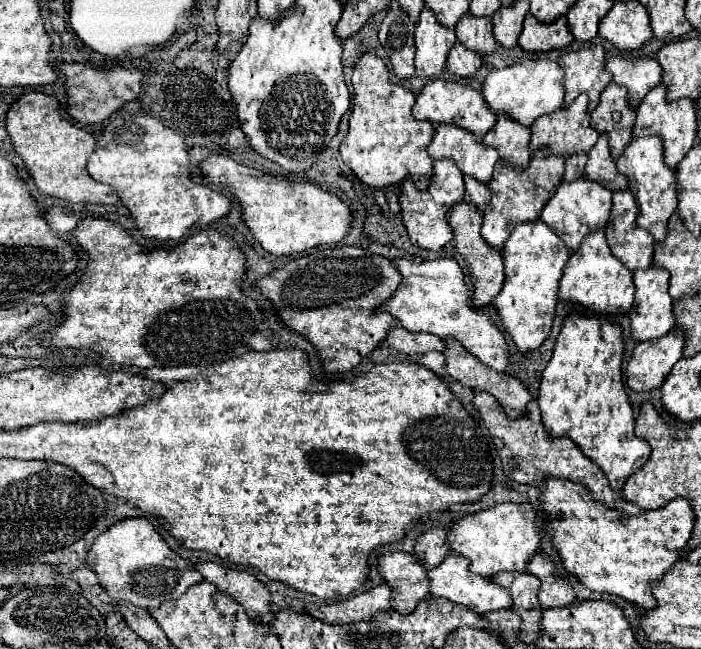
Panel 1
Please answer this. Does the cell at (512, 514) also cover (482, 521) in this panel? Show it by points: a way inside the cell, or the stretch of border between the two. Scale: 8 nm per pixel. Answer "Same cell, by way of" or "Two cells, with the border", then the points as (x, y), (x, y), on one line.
Same cell, by way of (500, 522)

